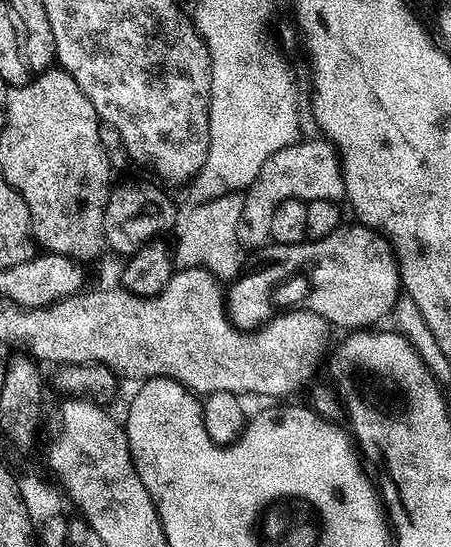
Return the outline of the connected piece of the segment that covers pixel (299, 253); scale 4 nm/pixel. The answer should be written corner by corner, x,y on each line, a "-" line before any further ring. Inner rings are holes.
341,224
330,236
294,244
265,244
251,258
252,263
247,263
243,273
226,290
228,319
241,332
255,332
277,314
289,310
313,310
328,321
329,327
341,326
344,332
372,328
393,313
396,299
402,294
396,251
380,231
368,226

